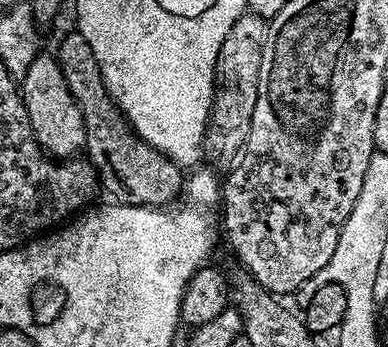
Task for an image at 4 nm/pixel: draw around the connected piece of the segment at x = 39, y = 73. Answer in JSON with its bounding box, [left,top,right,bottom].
[22,53,86,157]

